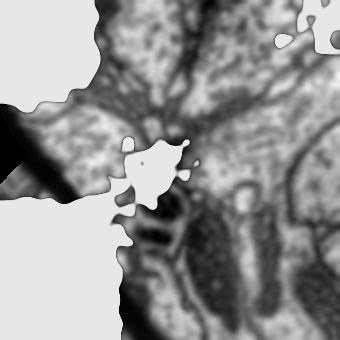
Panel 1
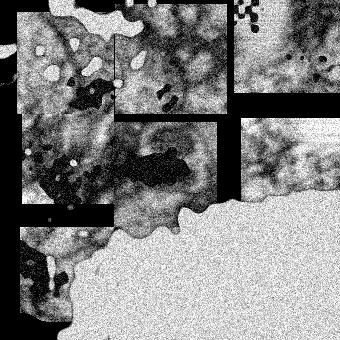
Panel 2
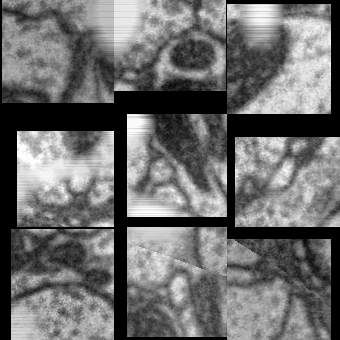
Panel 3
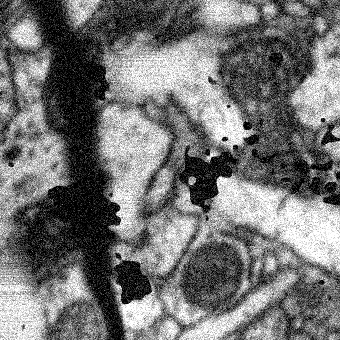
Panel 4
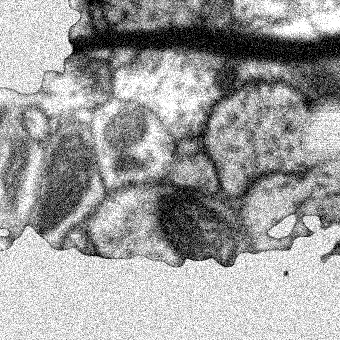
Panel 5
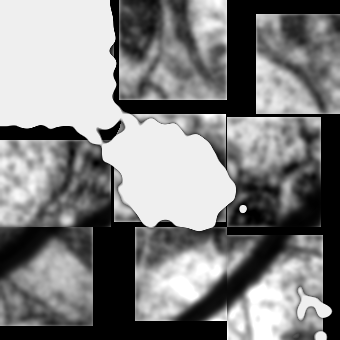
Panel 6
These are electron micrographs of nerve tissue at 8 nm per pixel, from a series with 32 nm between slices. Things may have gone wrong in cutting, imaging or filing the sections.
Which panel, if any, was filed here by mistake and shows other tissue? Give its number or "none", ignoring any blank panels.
4

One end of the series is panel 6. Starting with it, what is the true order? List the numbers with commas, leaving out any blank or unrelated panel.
6, 3, 2, 1, 5

